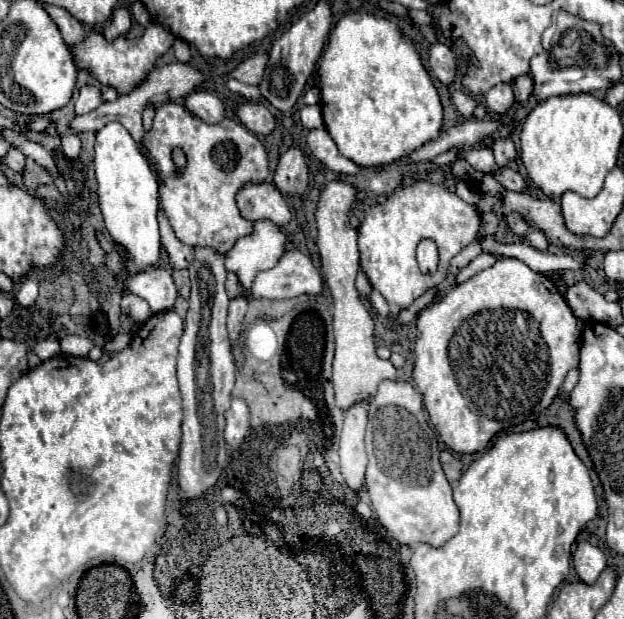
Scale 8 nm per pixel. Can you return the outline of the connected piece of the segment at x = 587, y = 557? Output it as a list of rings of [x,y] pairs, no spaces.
[[[582,541],[582,543],[578,543],[578,547],[572,555],[572,563],[574,563],[574,571],[578,573],[578,577],[584,583],[592,585],[606,567],[606,555],[602,553],[600,547],[590,545],[588,541]]]

